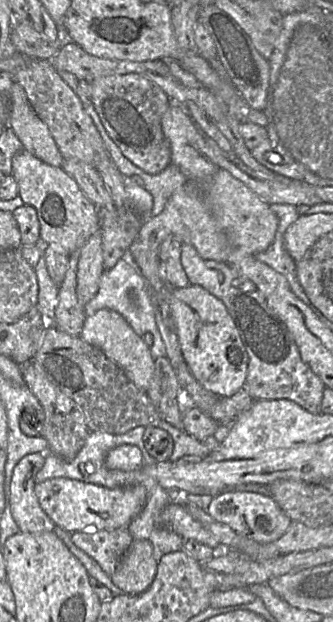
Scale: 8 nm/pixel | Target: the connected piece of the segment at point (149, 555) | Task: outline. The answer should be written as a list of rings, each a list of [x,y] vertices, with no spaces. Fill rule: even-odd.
[[[134,539],[111,575],[112,582],[125,594],[142,593],[153,582],[157,563],[151,542]]]

